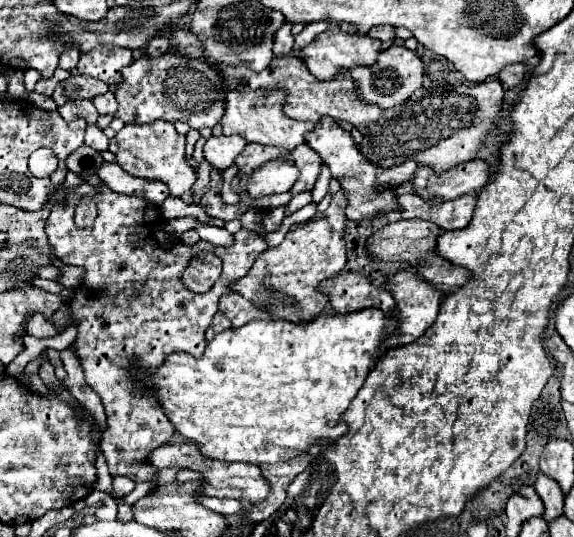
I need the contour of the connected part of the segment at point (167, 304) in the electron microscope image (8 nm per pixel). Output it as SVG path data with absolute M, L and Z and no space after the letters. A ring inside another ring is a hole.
M83 184L67 194L67 206L53 206L45 226L55 256L63 264L83 266L87 270L83 284L69 302L73 322L79 326L73 348L85 370L87 384L101 396L107 412L107 430L101 436L101 450L109 472L111 476L127 476L135 484L149 482L153 486L157 468L147 464L147 456L157 446L171 442L175 428L157 402L155 390L135 374L155 372L167 354L177 350L195 358L203 356L205 330L217 312L219 296L227 294L231 284L241 280L259 254L269 248L263 238L249 230L239 230L227 248L203 240L195 244L195 248L187 248L177 240L169 240L166 231L157 232L165 222L159 211L156 222L154 204L141 197L113 192L106 185L93 188L91 184ZM75 194L95 198L98 215L93 228L75 232ZM149 204L147 219L144 213ZM205 250L223 260L223 272L207 294L195 294L185 288L181 276L193 256Z

